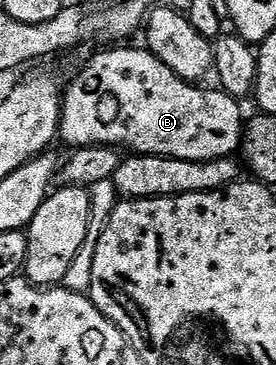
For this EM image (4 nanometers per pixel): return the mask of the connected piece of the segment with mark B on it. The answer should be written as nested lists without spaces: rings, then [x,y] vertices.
[[[105,48],[102,54],[97,54],[77,74],[77,79],[70,86],[66,85],[63,90],[63,101],[61,104],[61,128],[59,131],[60,141],[65,141],[69,148],[80,148],[82,146],[107,146],[120,148],[134,155],[155,154],[159,158],[182,158],[183,160],[195,160],[196,162],[213,162],[216,158],[227,158],[236,155],[243,146],[243,117],[241,118],[242,103],[232,98],[220,88],[214,90],[200,90],[197,84],[190,84],[173,74],[167,64],[163,64],[148,49],[121,50],[125,48]]]

